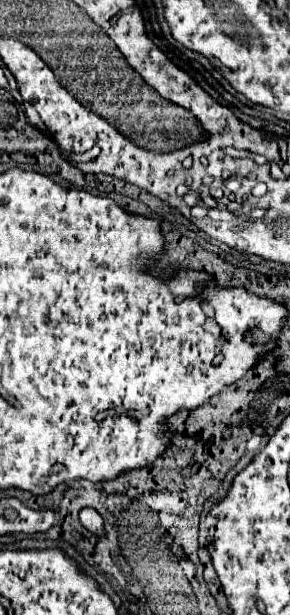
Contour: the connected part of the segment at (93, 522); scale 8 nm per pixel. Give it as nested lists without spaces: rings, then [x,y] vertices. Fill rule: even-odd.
[[[92,508],[82,509],[82,516],[79,516],[82,525],[95,535],[105,536],[103,519],[99,513]]]

